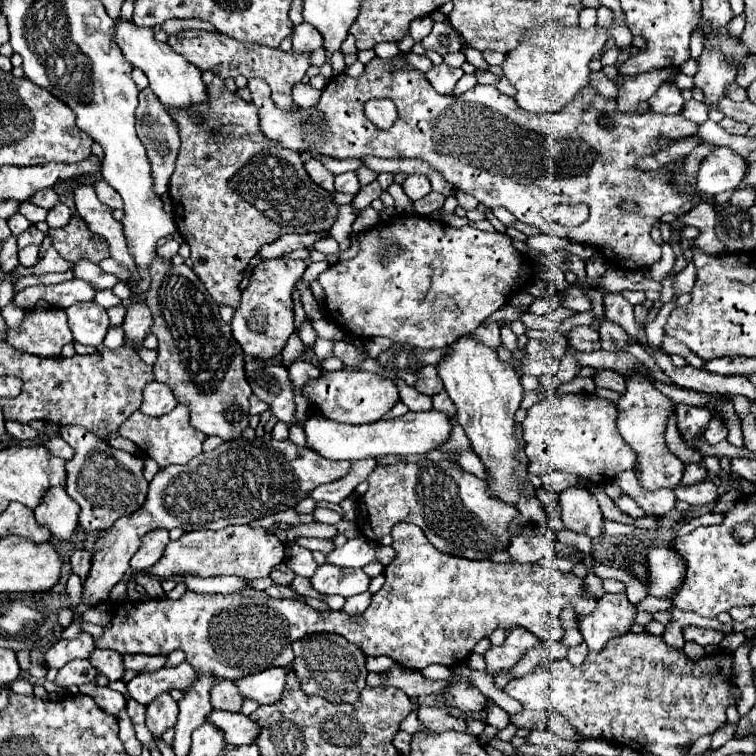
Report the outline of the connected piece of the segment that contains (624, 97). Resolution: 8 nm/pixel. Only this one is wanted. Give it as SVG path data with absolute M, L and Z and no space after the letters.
M667 67L667 69L659 69L659 71L649 71L649 73L637 75L637 77L619 77L619 81L623 85L623 91L619 91L619 99L617 99L619 111L621 113L649 111L647 99L675 71L677 71L677 67Z

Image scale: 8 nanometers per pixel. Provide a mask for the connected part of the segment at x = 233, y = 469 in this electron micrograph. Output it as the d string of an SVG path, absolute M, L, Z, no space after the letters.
M235 439L209 453L197 455L197 459L187 465L169 465L149 483L149 493L141 509L117 519L111 529L99 533L93 547L93 567L83 583L83 599L93 605L107 599L113 585L127 573L129 559L137 553L141 539L153 529L179 527L183 531L217 531L229 525L251 523L265 515L295 507L317 485L345 477L349 467L349 461L329 461L311 449L275 439L269 443L263 443L261 439Z

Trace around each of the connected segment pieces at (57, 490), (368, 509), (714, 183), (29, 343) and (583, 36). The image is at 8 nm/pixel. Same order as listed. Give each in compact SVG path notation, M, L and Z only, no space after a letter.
M53 487L53 491L45 495L33 513L37 523L51 531L53 539L69 541L71 533L77 527L79 505L65 493L63 487Z
M421 461L421 463L397 463L397 465L385 465L373 469L369 475L369 491L359 499L359 529L361 533L377 543L377 545L389 545L391 543L391 527L395 523L415 523L423 529L427 539L433 547L437 547L443 553L465 557L465 559L487 559L495 549L505 551L509 545L509 533L507 525L515 519L519 513L515 507L497 501L485 493L487 483L467 471L463 471L459 465L451 461Z
M715 149L703 159L697 173L697 191L705 195L717 195L733 191L741 185L745 175L745 159L735 155L731 149Z
M59 307L25 311L23 325L17 331L7 329L7 343L11 347L41 357L59 357L61 347L71 341L73 337L67 327L67 315Z
M537 27L525 35L519 47L507 53L507 59L503 61L503 71L509 83L517 89L515 101L521 109L531 113L557 113L567 103L571 103L581 89L589 85L589 67L587 63L593 59L597 51L603 49L609 33L591 27L567 27L567 29L555 29L555 27Z

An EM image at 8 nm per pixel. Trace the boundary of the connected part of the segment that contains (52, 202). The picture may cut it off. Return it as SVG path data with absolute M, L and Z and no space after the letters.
M53 189L41 191L41 193L35 193L35 197L31 197L31 203L39 205L39 207L45 207L45 209L51 209L59 203L59 195Z

